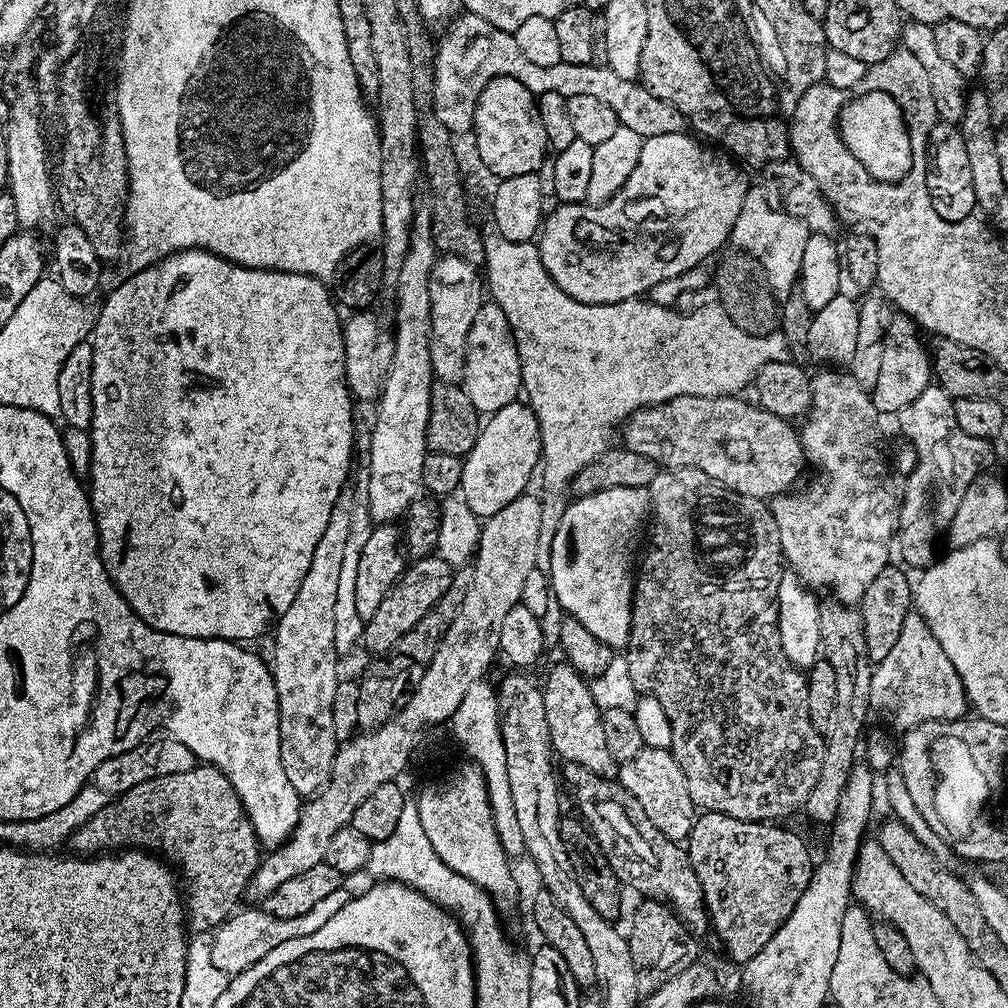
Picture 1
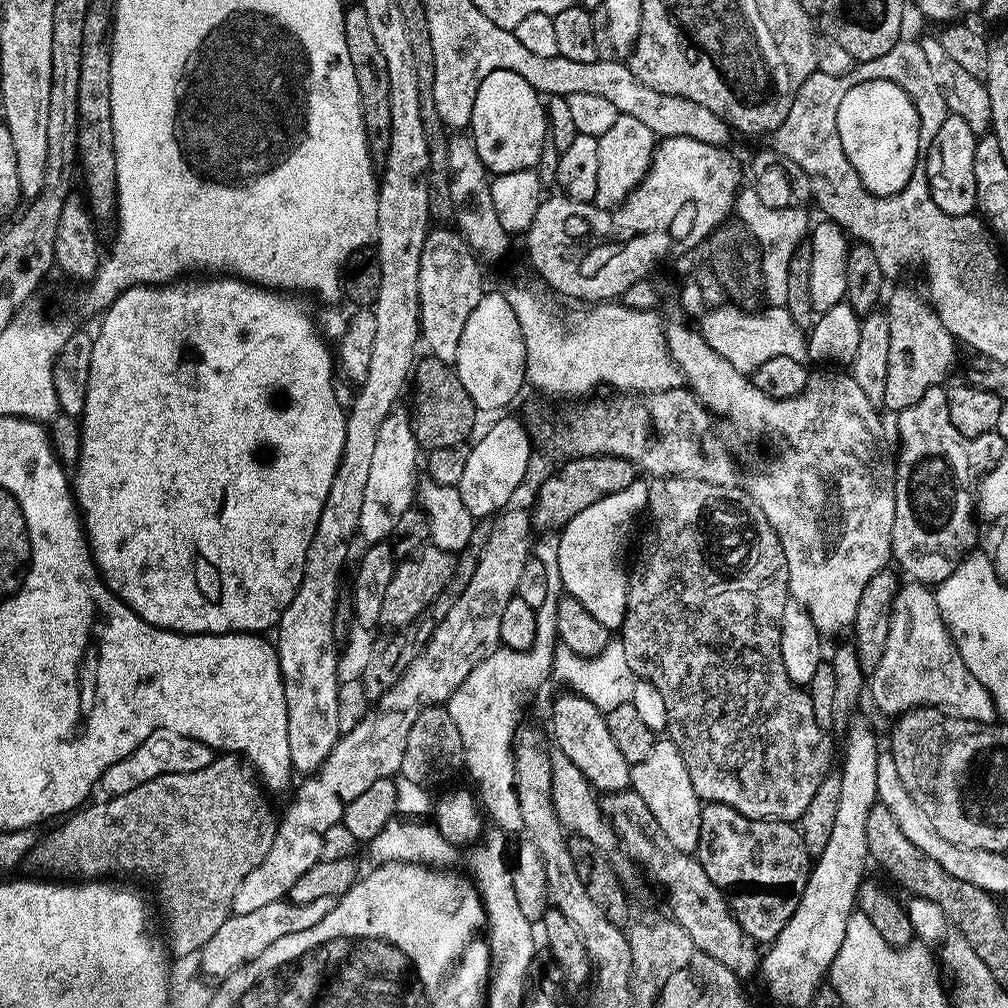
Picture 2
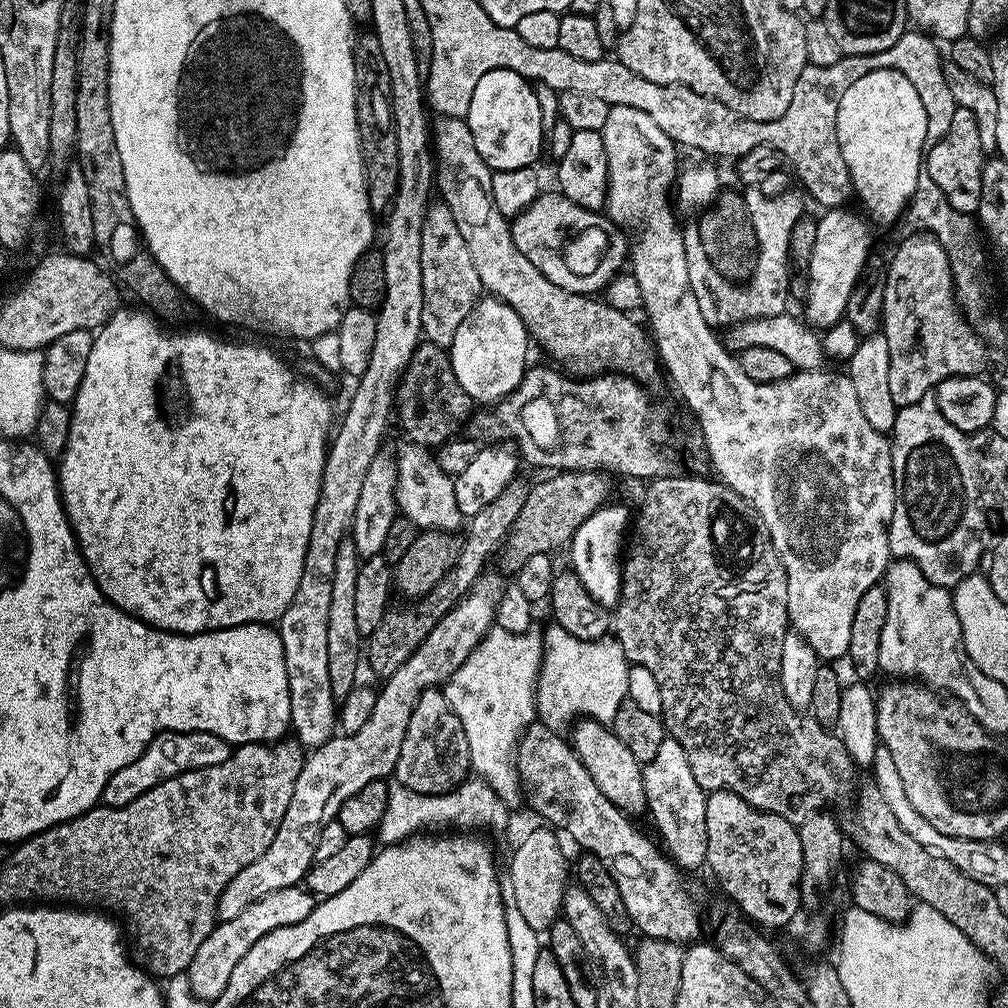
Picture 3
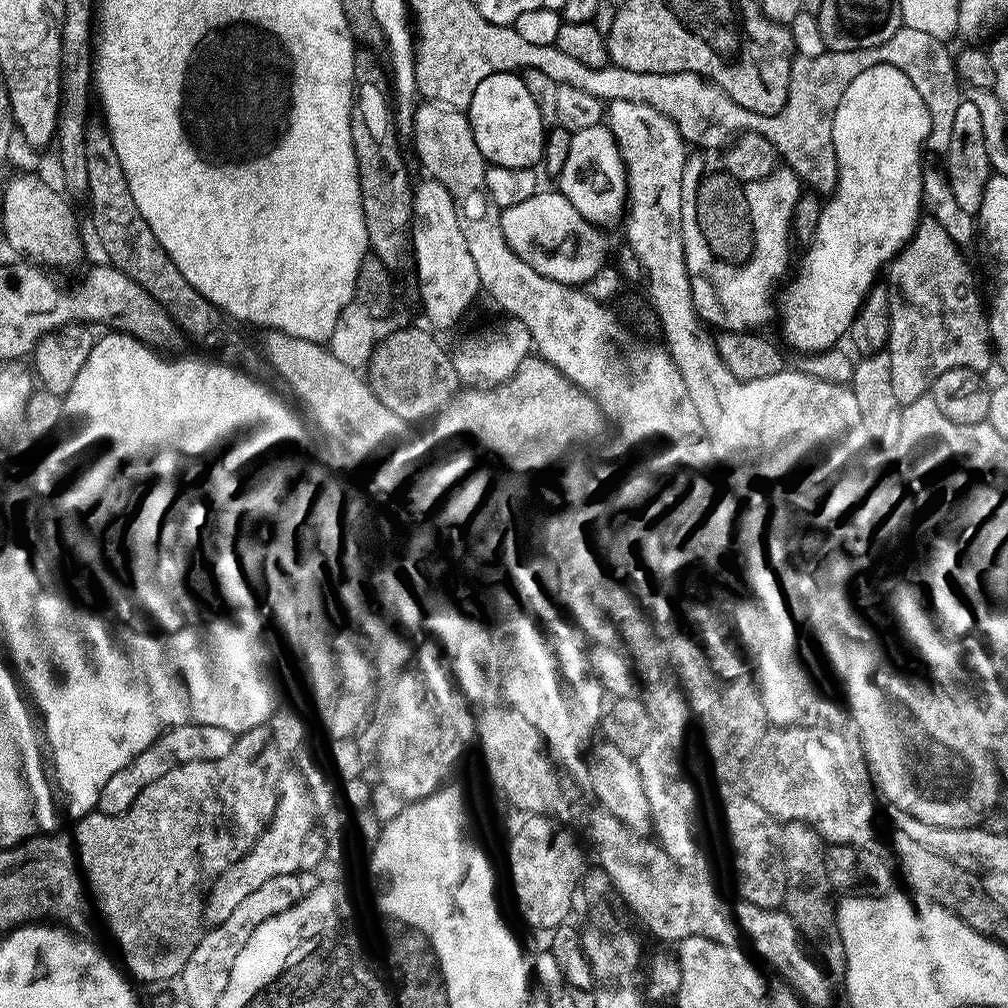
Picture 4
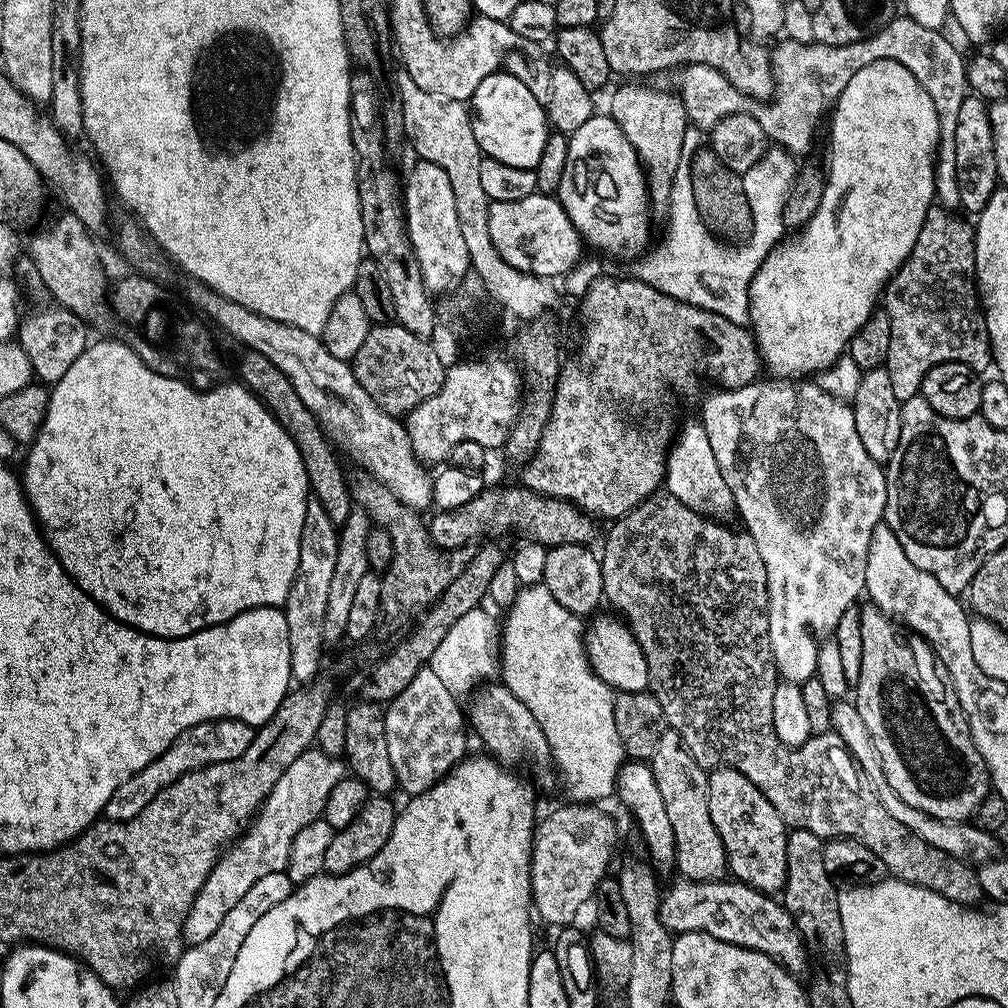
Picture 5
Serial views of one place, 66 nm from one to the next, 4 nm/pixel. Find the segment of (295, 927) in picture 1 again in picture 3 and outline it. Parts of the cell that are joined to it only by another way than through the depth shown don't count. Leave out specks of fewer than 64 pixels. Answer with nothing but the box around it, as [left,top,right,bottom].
[186,887,317,1002]

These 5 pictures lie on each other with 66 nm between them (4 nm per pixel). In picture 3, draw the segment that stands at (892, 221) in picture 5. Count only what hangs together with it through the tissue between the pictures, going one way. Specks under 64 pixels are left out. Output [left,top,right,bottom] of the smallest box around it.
[803,70,930,330]

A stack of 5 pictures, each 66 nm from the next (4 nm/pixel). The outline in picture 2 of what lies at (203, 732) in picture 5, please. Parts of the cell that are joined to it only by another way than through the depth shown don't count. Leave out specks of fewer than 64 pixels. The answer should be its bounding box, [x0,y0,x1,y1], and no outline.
[98,728,214,797]

